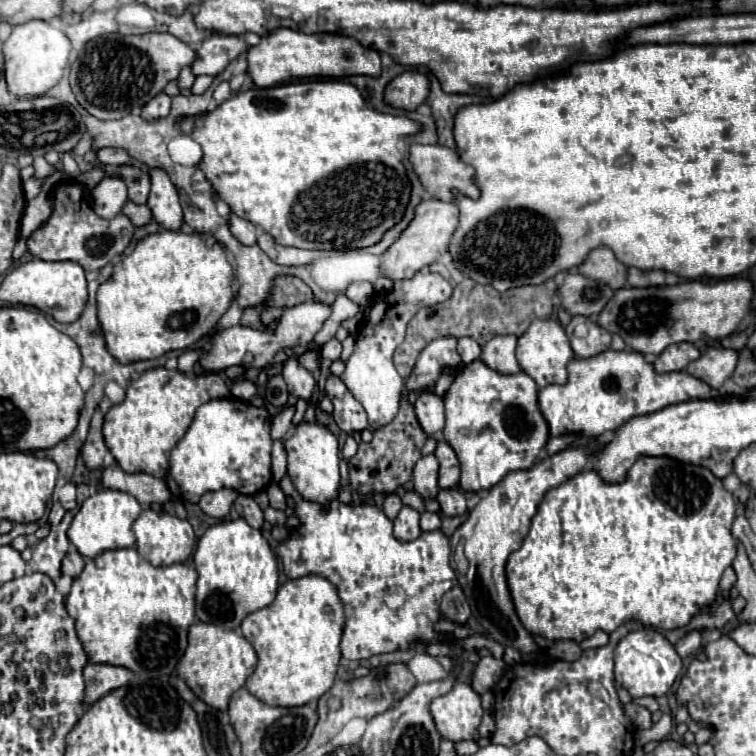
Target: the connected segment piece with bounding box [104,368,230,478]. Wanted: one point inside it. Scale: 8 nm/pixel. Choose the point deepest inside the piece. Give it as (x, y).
(140, 432)

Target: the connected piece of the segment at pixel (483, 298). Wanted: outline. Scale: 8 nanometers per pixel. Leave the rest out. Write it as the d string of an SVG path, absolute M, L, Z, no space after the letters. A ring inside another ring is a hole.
M464 278L464 282L454 288L454 296L448 302L420 308L418 314L408 322L406 338L394 354L394 366L402 378L408 378L416 366L420 352L436 338L468 336L468 338L474 338L476 342L480 342L480 346L482 346L484 342L492 340L494 336L502 336L502 334L520 336L520 334L524 334L524 330L528 328L528 324L532 320L548 318L552 314L552 308L554 308L552 300L556 296L556 290L558 288L556 288L554 278L550 278L538 286L532 286L532 284L516 286L516 288L506 290L504 294L498 294L492 286L482 286L482 284L474 282L472 278Z

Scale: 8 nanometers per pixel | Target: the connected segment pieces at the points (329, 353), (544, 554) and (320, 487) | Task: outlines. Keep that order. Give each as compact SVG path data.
M332 338L330 342L326 342L324 346L322 346L322 358L326 358L326 360L338 360L340 358L340 354L342 354L342 344L336 340L336 338Z
M640 456L634 466L628 470L626 480L624 482L616 482L610 484L606 482L596 470L582 470L576 476L568 478L566 482L562 482L560 486L552 488L546 492L544 500L538 506L536 516L532 518L530 524L530 532L524 538L520 550L512 552L506 564L506 580L508 580L508 588L516 606L516 614L522 622L522 626L538 638L546 638L546 640L576 640L582 642L584 638L590 638L596 630L604 630L604 632L614 632L620 624L628 622L628 620L638 620L646 626L654 626L654 628L664 628L664 630L672 630L672 628L680 628L686 626L690 622L690 618L706 604L714 604L716 600L716 592L718 592L718 582L722 572L732 564L732 560L736 558L736 540L732 536L732 522L736 518L736 502L732 498L732 494L722 486L722 480L716 478L710 470L702 470L690 464L684 464L680 460L668 458L668 456Z
M300 422L292 428L288 438L284 440L284 448L288 454L288 476L302 498L308 498L310 502L330 502L338 496L340 488L340 446L338 438L322 424L310 424Z

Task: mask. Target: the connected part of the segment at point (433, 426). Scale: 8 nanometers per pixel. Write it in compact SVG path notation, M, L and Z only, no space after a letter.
M422 392L414 402L414 410L420 426L428 436L434 436L444 428L444 422L446 422L444 400L434 392Z

